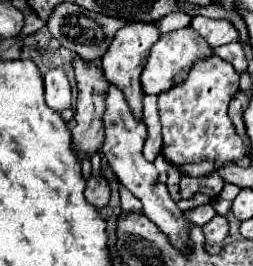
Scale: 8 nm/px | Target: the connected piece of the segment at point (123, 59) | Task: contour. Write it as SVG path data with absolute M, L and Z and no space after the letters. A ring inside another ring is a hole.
M128 22L120 34L116 34L116 38L112 40L112 48L106 50L104 58L102 58L102 70L108 82L112 82L116 88L120 88L126 96L126 102L132 108L132 114L142 120L142 86L140 86L140 72L146 64L146 58L150 54L150 48L154 46L154 42L160 38L160 30L158 24L150 24L150 22Z

